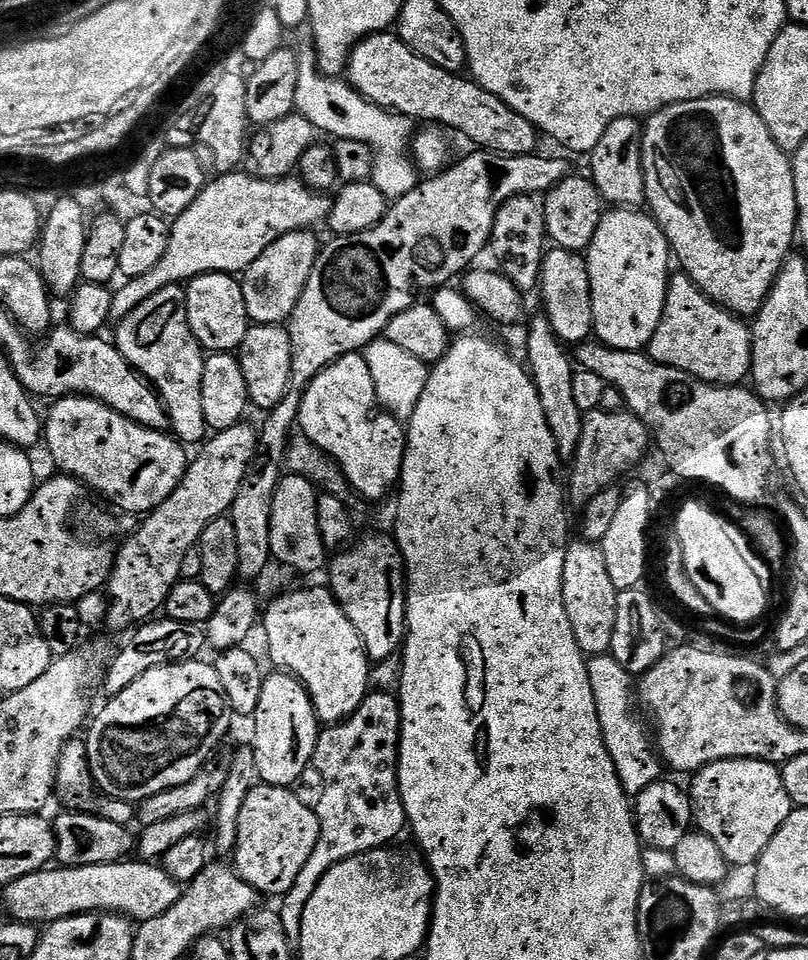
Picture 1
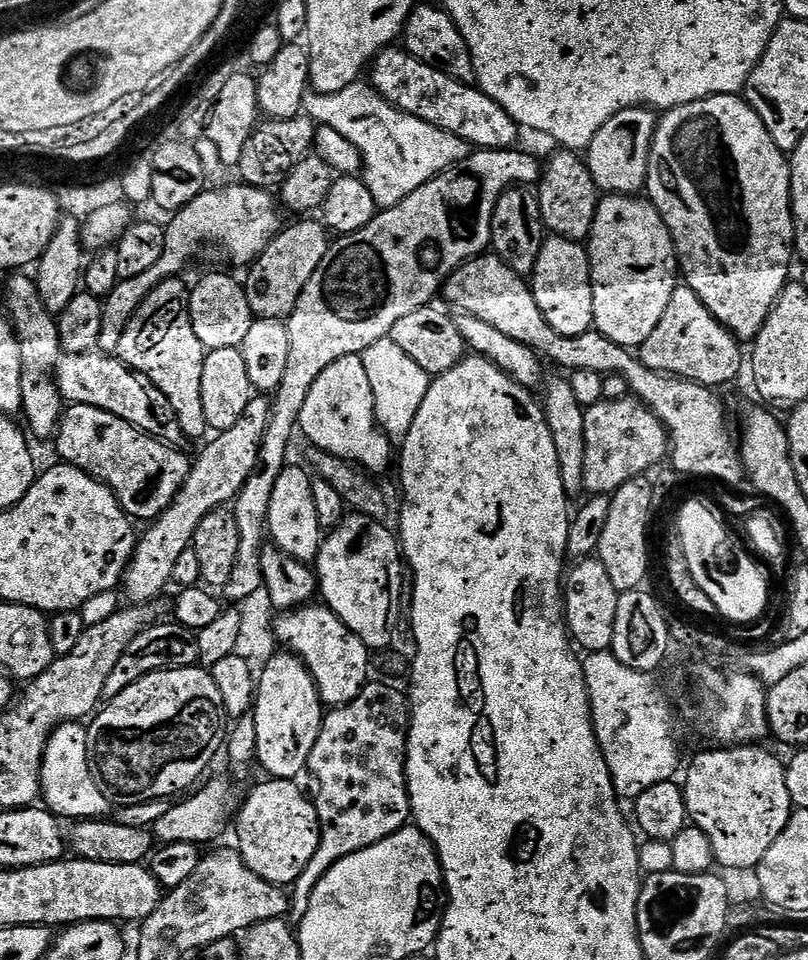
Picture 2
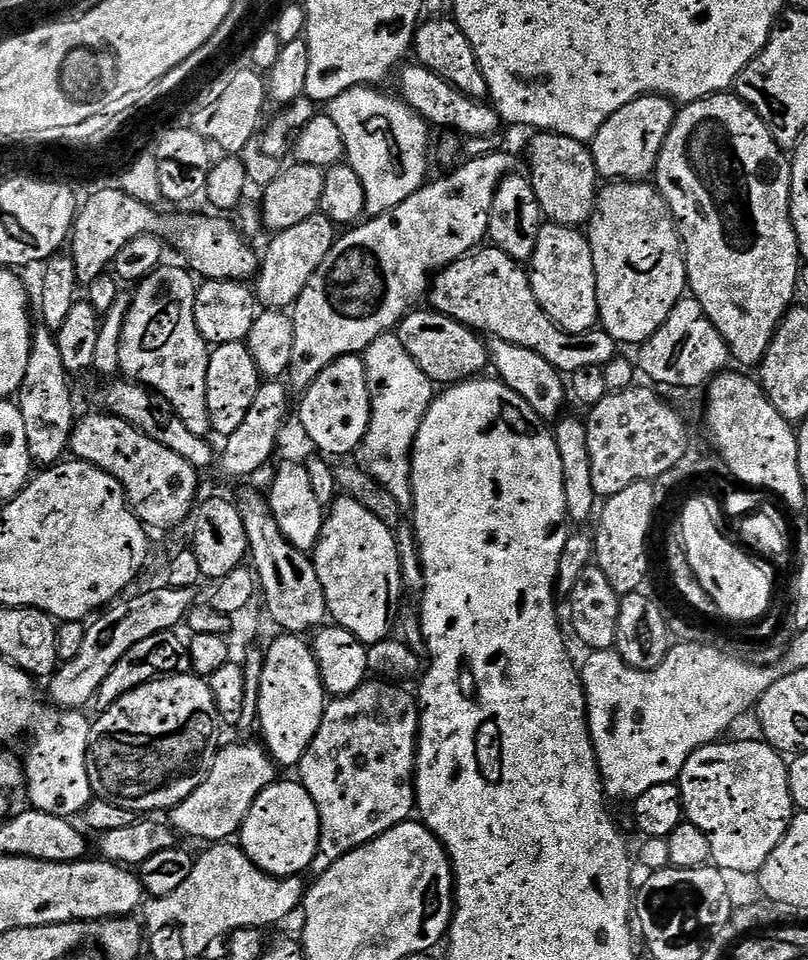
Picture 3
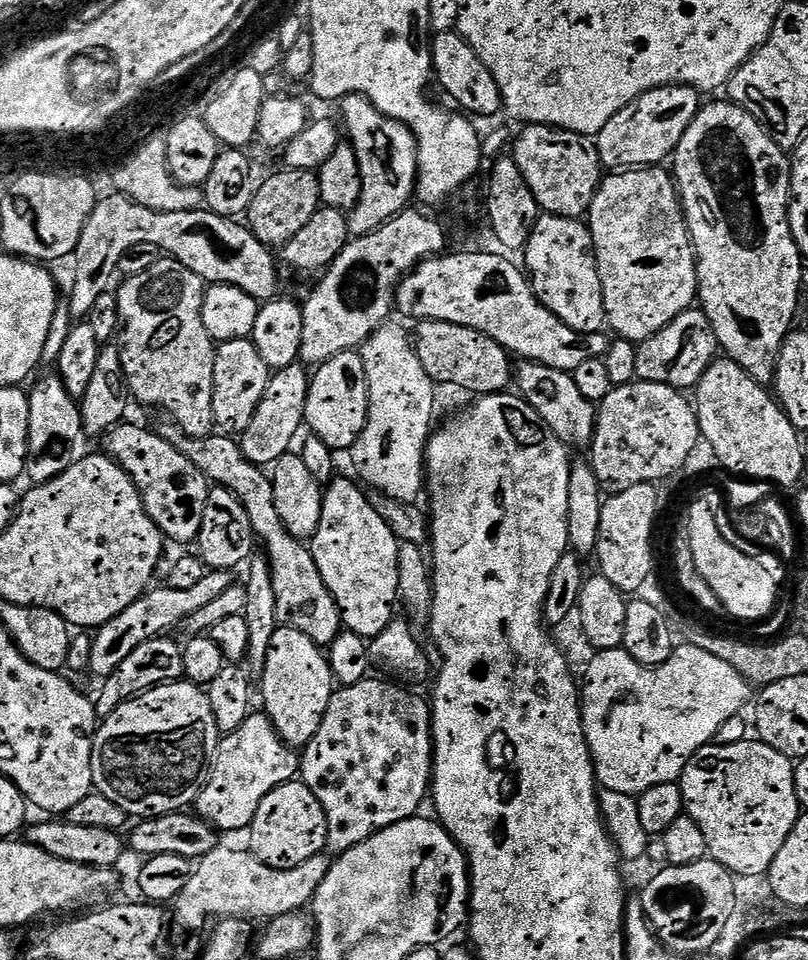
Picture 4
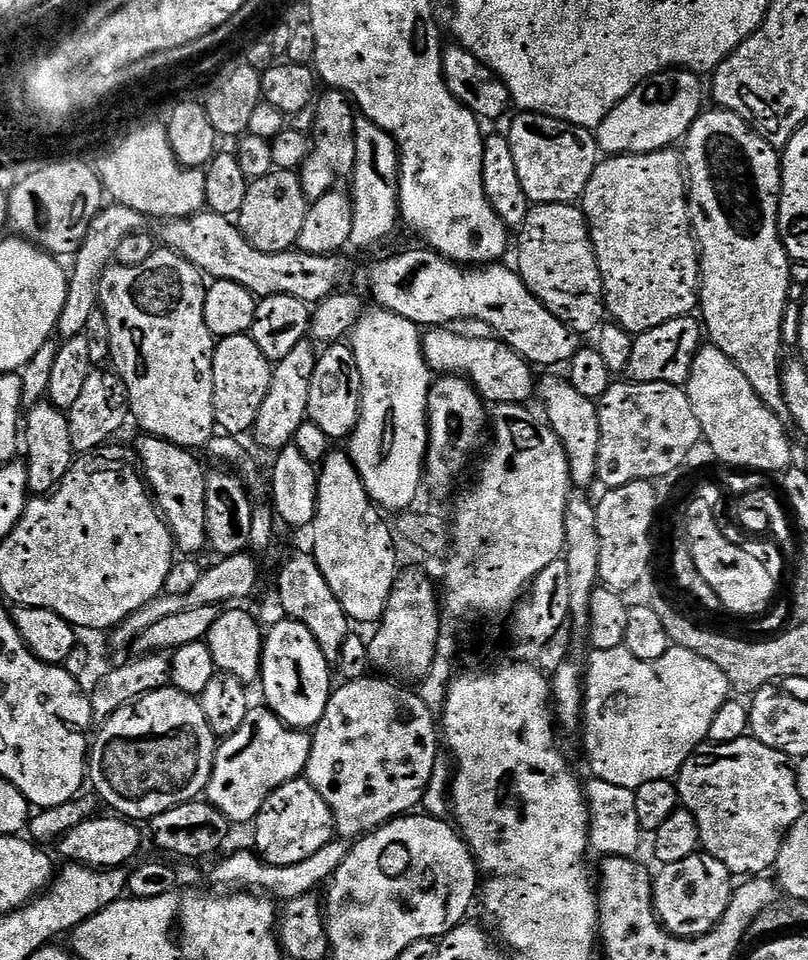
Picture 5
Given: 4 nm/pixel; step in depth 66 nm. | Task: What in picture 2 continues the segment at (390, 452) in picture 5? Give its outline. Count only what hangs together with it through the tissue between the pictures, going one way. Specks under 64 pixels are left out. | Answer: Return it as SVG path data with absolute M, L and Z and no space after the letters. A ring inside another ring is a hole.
M391 338L374 342L362 354L366 374L370 377L370 390L374 390L376 403L376 422L389 437L403 438L414 426L414 418L418 414L418 406L422 406L422 398L426 398L430 377L410 354L406 354Z

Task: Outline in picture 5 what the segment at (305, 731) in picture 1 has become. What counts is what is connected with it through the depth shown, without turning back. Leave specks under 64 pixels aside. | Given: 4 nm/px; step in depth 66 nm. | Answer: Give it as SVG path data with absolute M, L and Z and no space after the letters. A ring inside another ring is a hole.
M281 619L272 629L267 629L264 637L264 662L260 667L260 680L264 684L263 703L289 728L312 730L332 697L333 669L323 656L314 634L302 622Z

